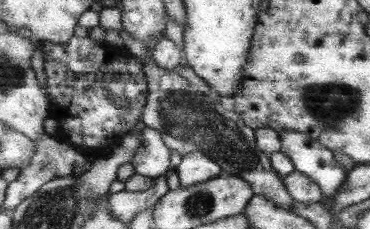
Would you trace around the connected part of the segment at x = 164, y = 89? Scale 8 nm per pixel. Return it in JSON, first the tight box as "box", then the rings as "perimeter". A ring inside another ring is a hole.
{"box":[120,24,294,212],"perimeter":[[[122,24],[120,38],[129,54],[143,58],[144,69],[149,80],[149,99],[141,120],[154,130],[160,132],[166,146],[180,155],[192,152],[206,154],[222,166],[225,175],[245,179],[258,196],[265,196],[276,202],[287,212],[294,212],[294,199],[284,185],[283,178],[272,168],[270,154],[260,150],[256,140],[256,131],[252,130],[235,110],[226,110],[220,101],[206,96],[190,85],[190,82],[178,74],[177,69],[166,70],[155,62],[153,50],[146,43],[133,37]]]}

